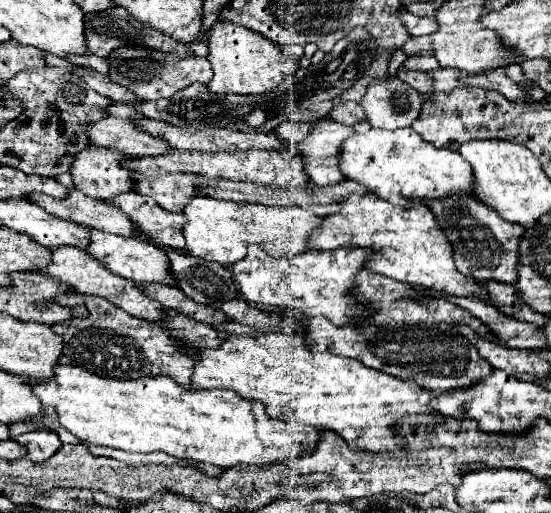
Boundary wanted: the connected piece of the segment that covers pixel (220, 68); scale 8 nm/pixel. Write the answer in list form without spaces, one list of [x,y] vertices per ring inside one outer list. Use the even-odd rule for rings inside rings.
[[[217,21],[207,35],[207,45],[209,45],[209,63],[215,73],[213,81],[209,83],[209,91],[213,93],[261,95],[279,87],[285,79],[293,77],[295,71],[299,69],[299,61],[283,53],[283,49],[277,43],[269,41],[267,37],[251,29],[233,23]]]

